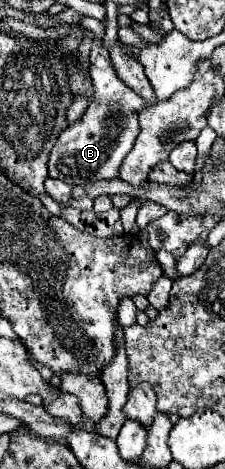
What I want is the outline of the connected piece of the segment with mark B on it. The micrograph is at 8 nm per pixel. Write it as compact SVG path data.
M94 40L90 58L94 98L84 116L58 136L58 142L52 148L48 162L50 176L60 178L70 186L80 184L80 180L112 180L118 176L118 168L126 154L132 150L138 136L138 114L144 108L142 98L120 78L116 78L109 52L102 48L100 40Z

